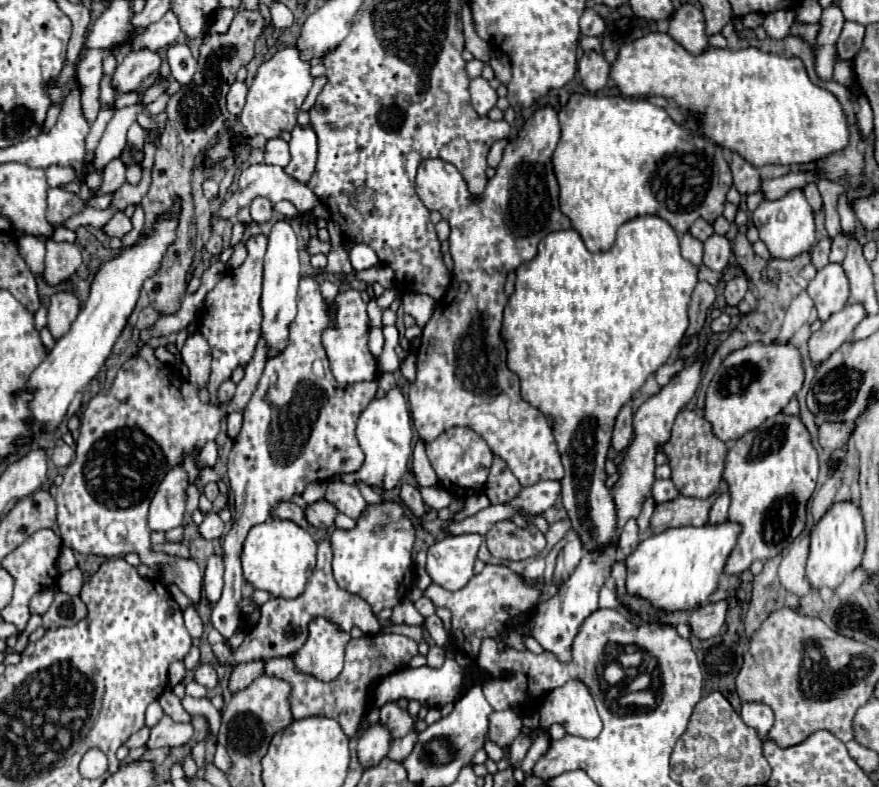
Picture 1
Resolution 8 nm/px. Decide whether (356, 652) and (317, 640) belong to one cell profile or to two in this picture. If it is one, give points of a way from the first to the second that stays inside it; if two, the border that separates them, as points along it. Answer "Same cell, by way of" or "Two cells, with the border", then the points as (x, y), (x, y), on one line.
Two cells, with the border (290, 657), (294, 663), (294, 668), (300, 674), (313, 676), (316, 680), (320, 680), (320, 682), (333, 682), (342, 673), (346, 648), (351, 639)

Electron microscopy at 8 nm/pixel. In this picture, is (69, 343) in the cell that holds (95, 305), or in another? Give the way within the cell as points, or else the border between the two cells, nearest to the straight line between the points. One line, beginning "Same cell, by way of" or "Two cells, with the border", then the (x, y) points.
Same cell, by way of (82, 324)

